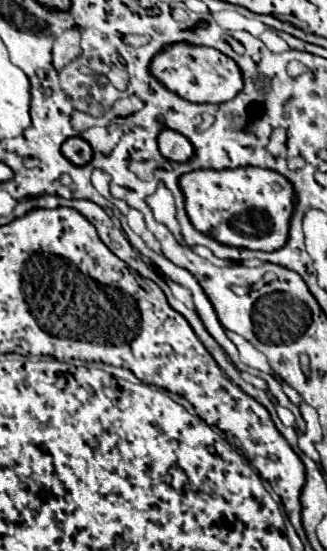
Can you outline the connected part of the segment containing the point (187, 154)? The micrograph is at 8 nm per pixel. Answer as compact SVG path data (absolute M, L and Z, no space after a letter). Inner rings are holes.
M164 129L158 135L158 147L160 147L160 153L166 159L176 161L176 163L186 163L186 161L190 161L194 157L192 143L184 135L180 135L180 133L172 131L172 129Z

